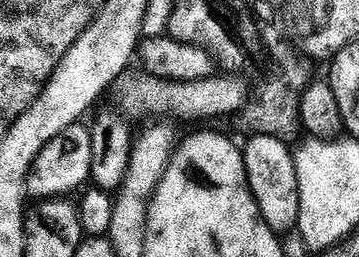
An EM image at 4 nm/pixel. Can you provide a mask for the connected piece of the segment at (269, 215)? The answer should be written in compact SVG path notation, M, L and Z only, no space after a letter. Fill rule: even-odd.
M254 134L247 140L246 146L244 142L242 150L242 159L246 165L250 191L254 193L254 199L260 208L263 220L268 224L268 228L272 228L274 233L279 236L285 236L290 229L293 231L297 227L300 216L300 192L298 191L297 166L294 163L295 155L292 153L291 147L288 148L286 145L287 143L281 138L273 138L267 134Z

